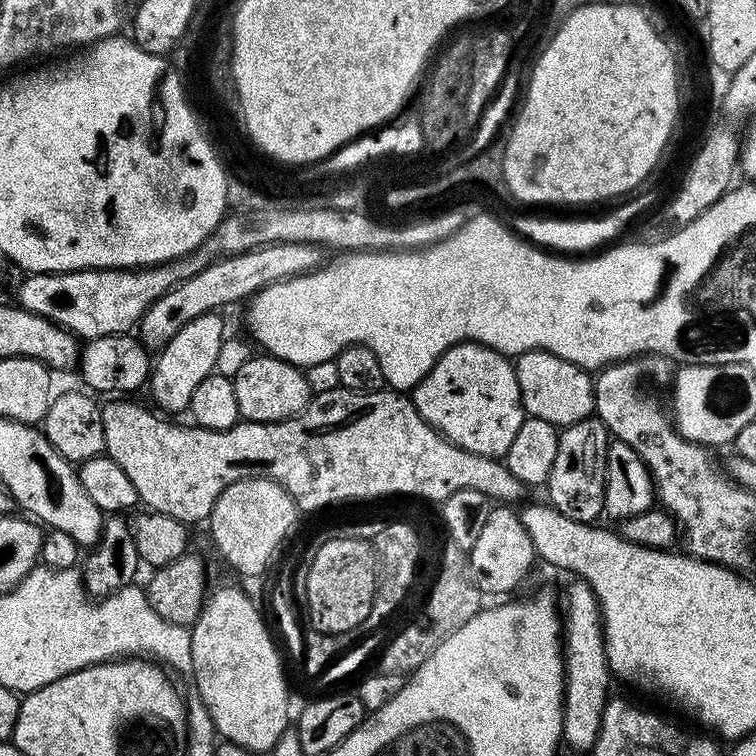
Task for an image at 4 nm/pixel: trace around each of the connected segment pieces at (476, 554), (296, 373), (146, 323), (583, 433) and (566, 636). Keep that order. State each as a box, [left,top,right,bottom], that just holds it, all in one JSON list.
[[467,506,537,598],[232,354,314,422],[138,244,321,350],[546,414,610,524],[562,579,614,753]]

